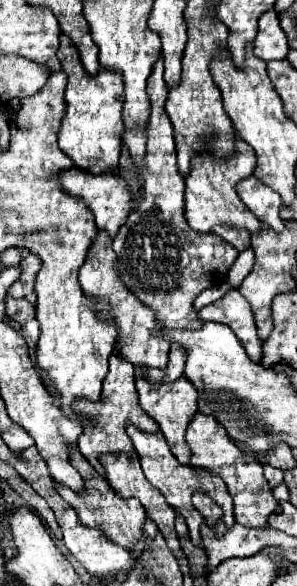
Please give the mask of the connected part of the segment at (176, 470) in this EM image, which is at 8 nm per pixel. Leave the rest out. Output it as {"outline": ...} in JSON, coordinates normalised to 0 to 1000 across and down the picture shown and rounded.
{"outline":[[[438,724],[438,727],[424,730],[424,737],[431,737],[431,744],[438,744],[438,751],[444,751],[444,758],[451,758],[465,778],[471,778],[478,802],[485,802],[498,823],[505,823],[512,829],[525,829],[525,833],[552,843],[552,850],[572,857],[572,863],[620,881],[620,887],[626,887],[626,894],[633,894],[633,904],[640,904],[640,922],[653,922],[660,932],[680,932],[673,898],[687,894],[687,884],[680,884],[680,877],[646,863],[646,843],[653,843],[653,840],[687,840],[687,843],[700,843],[700,846],[707,846],[721,857],[734,857],[741,867],[754,870],[747,891],[754,891],[761,898],[781,898],[781,894],[788,894],[781,850],[774,850],[774,843],[768,843],[768,836],[761,836],[761,826],[754,826],[754,819],[747,819],[741,812],[727,812],[727,809],[714,809],[714,805],[700,809],[700,805],[680,802],[680,799],[667,802],[667,799],[640,799],[633,792],[593,788],[586,775],[572,771],[572,765],[566,765],[566,758],[559,758],[559,747],[552,747],[552,741],[545,741],[539,734],[532,734],[525,741],[492,741],[492,737],[478,737],[478,734],[465,734],[465,730],[451,730],[451,727]]]}

